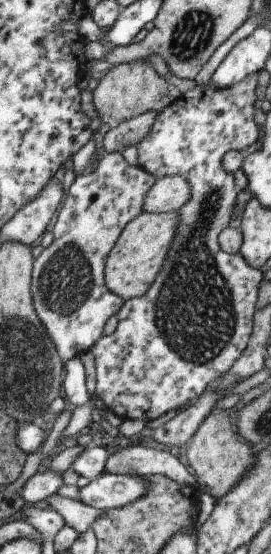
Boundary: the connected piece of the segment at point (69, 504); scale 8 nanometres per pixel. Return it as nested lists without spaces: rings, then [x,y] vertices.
[[[56,493],[47,499],[51,510],[57,511],[67,526],[72,527],[76,533],[84,532],[101,516],[105,515],[104,509],[92,508],[81,501],[58,496]]]

